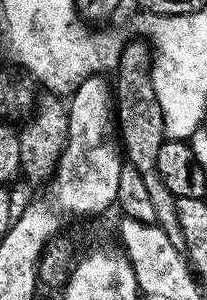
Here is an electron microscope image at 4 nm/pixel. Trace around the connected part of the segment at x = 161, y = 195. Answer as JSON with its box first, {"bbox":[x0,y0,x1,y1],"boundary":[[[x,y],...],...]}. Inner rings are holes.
{"bbox":[113,40,185,251],"boundary":[[[144,40],[127,41],[117,62],[119,74],[113,77],[115,94],[115,116],[122,152],[126,160],[137,171],[141,171],[141,179],[145,179],[145,188],[153,202],[153,213],[157,224],[169,235],[169,243],[180,251],[185,250],[185,235],[181,235],[181,223],[177,219],[177,198],[161,183],[161,175],[157,175],[157,151],[161,151],[165,131],[161,103],[157,103],[157,91],[153,91],[151,82],[151,63],[153,50]]]}

